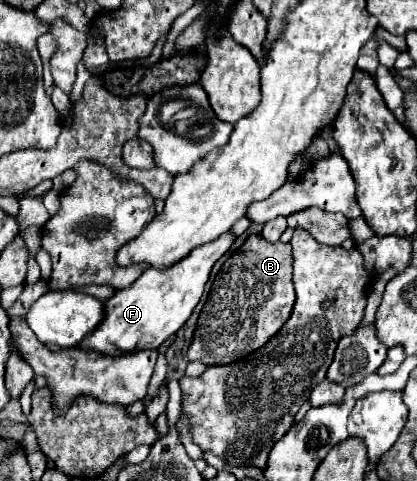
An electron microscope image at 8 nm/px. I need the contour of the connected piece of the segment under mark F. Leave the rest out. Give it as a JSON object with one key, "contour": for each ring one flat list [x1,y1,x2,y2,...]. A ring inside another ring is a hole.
{"contour":[[226,231,218,239,192,249,188,257,180,259,180,263,174,263,172,267,166,267,164,271,156,271,154,267,146,269,142,277,134,281,132,287,116,291,116,295,106,301,104,321,78,347,86,351,98,351,104,355,158,349,170,335,178,333,178,329,188,321,204,293,204,285,214,263,232,247,234,241,236,235,232,231]]}

